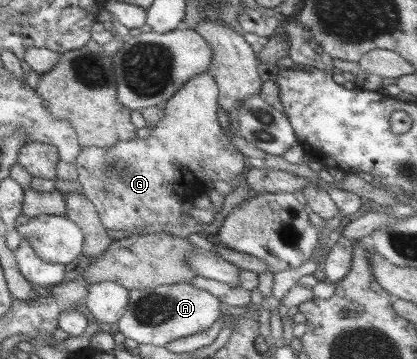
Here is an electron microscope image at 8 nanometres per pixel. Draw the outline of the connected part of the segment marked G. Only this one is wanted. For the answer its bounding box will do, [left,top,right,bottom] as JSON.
[74,70,248,231]

